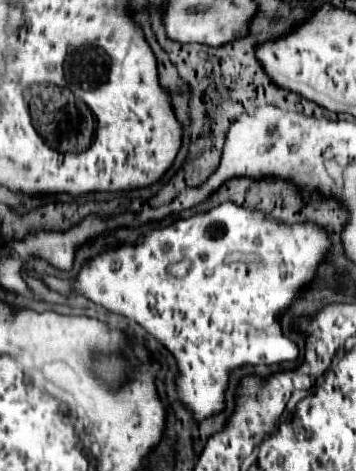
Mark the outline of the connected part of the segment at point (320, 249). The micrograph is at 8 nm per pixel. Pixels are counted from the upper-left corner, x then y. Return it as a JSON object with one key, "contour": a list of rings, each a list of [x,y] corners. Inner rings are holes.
{"contour":[[[223,202],[221,206],[213,208],[211,212],[207,214],[195,214],[195,216],[189,216],[189,218],[181,218],[177,220],[175,224],[171,224],[169,228],[159,228],[159,230],[151,230],[149,234],[145,234],[137,244],[133,246],[121,246],[117,250],[111,250],[107,254],[99,254],[95,256],[77,276],[75,282],[67,282],[67,280],[59,280],[59,278],[51,278],[51,276],[43,276],[43,280],[49,284],[51,290],[63,294],[63,296],[71,296],[71,294],[83,294],[87,296],[89,300],[93,300],[95,304],[101,304],[101,306],[107,306],[109,310],[115,310],[119,314],[125,314],[133,320],[137,320],[139,324],[143,324],[143,328],[153,334],[161,344],[165,344],[167,350],[171,350],[171,354],[177,358],[179,362],[179,370],[181,370],[181,376],[177,380],[179,384],[179,398],[187,404],[187,408],[193,410],[195,418],[197,420],[203,420],[215,412],[221,412],[223,410],[223,394],[227,390],[227,372],[233,370],[233,368],[239,368],[243,364],[279,364],[279,362],[285,362],[289,360],[289,356],[297,356],[297,346],[283,336],[283,330],[277,322],[277,310],[285,310],[289,304],[292,304],[294,299],[298,295],[304,286],[308,285],[312,279],[317,275],[317,266],[319,262],[323,260],[325,252],[329,248],[329,238],[325,234],[323,228],[315,226],[315,224],[281,224],[281,222],[275,222],[273,218],[269,216],[263,216],[259,212],[247,212],[245,208],[241,206],[235,206],[231,202]],[[177,264],[183,264],[183,276],[175,274],[173,268]]]}

